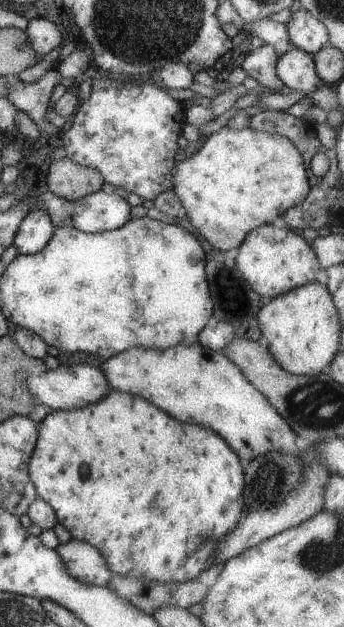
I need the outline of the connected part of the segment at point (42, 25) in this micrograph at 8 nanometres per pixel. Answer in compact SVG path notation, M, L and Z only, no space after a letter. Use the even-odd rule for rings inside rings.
M52 17L30 20L25 33L39 60L64 43L62 33L58 31Z

